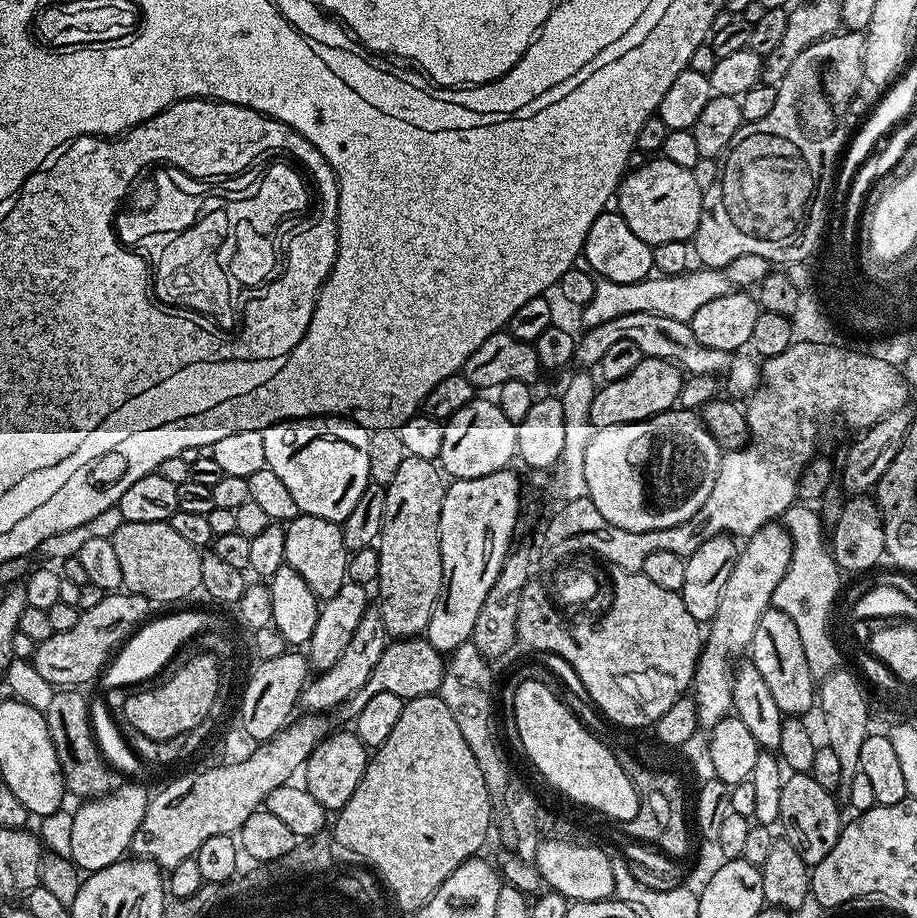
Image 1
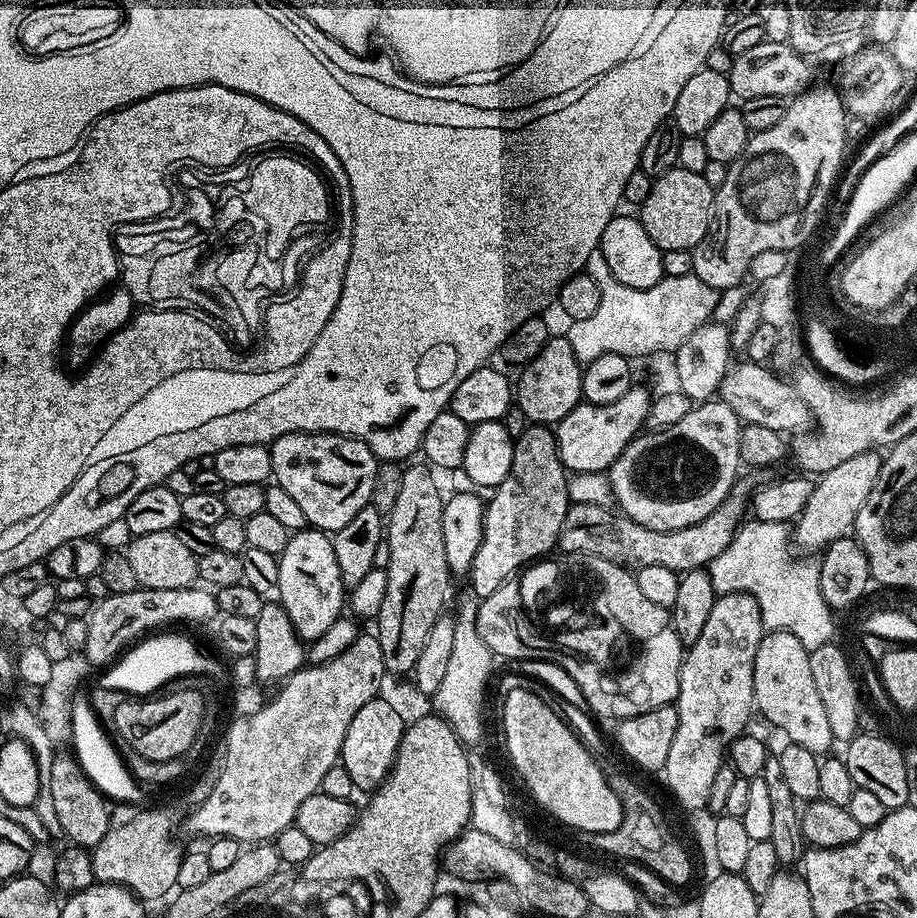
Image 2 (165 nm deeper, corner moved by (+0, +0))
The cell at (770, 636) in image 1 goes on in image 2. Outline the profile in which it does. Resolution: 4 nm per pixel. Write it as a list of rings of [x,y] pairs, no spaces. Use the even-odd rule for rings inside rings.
[[[769,631],[760,640],[758,654],[754,658],[754,708],[760,712],[776,728],[781,728],[788,735],[787,739],[798,746],[806,746],[806,750],[817,754],[824,754],[829,751],[828,747],[834,744],[830,732],[829,719],[826,718],[825,707],[822,706],[821,695],[814,686],[814,677],[810,672],[810,649],[802,646],[798,638],[789,632]]]

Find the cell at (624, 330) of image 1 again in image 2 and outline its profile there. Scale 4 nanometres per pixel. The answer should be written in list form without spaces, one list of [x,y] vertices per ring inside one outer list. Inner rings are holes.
[[[751,362],[743,363],[740,365],[737,363],[720,384],[718,396],[723,404],[730,406],[744,424],[766,426],[766,430],[778,430],[785,434],[803,433],[807,429],[804,427],[807,424],[809,427],[814,417],[795,387],[789,381],[787,384],[784,381],[787,379],[777,374],[771,367]]]

